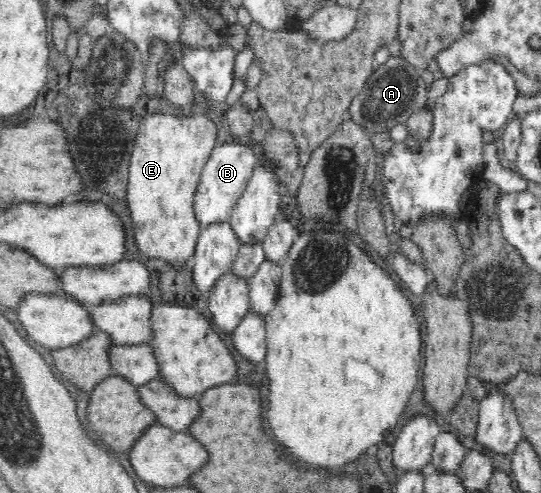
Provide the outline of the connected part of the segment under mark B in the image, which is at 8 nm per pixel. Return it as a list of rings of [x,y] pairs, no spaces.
[[[230,140],[218,144],[211,152],[210,158],[204,165],[201,179],[193,202],[194,219],[201,229],[214,226],[218,223],[228,223],[230,214],[234,210],[237,200],[242,196],[253,170],[257,166],[257,149],[248,147],[248,141],[238,142]]]

